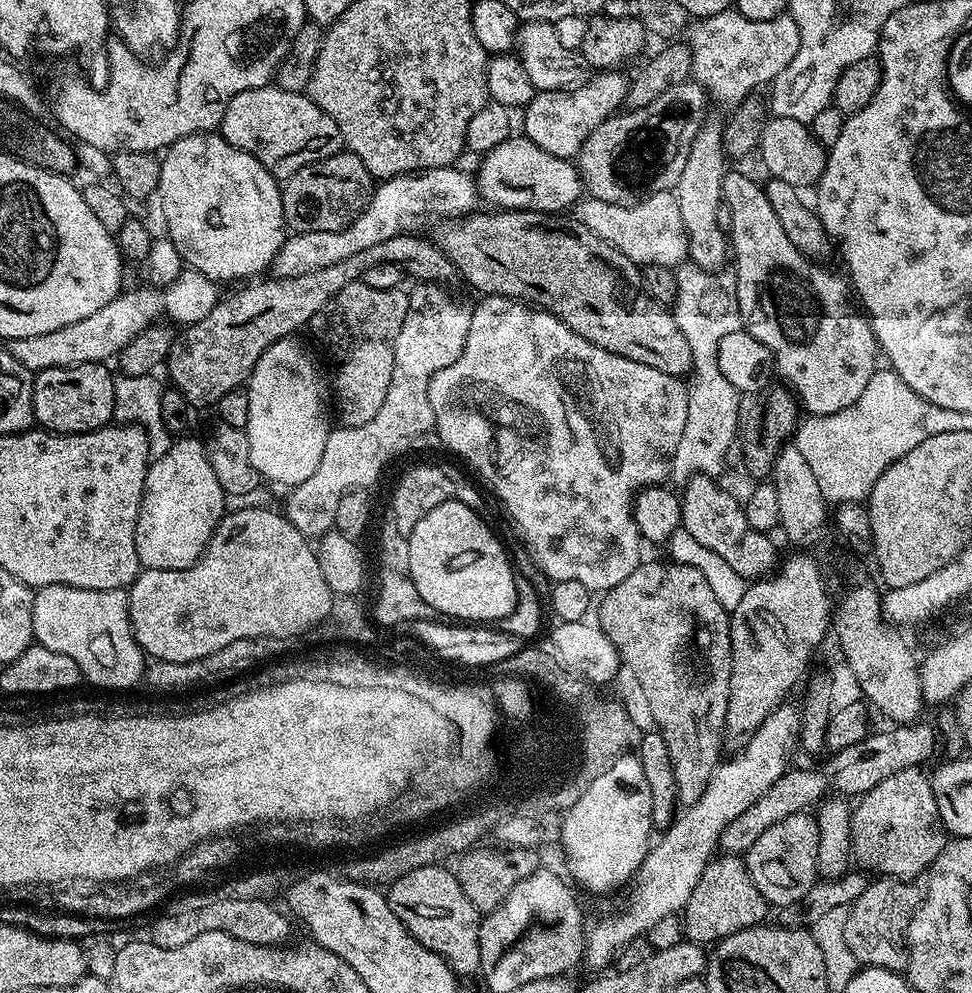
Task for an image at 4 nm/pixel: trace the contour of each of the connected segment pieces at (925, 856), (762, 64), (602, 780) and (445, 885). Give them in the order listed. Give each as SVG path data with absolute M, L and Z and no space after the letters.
M921 767L890 774L861 795L851 811L850 820L849 841L855 859L868 868L878 868L877 873L886 878L909 882L917 879L918 874L923 875L931 867L948 841L931 777Z
M729 10L697 19L687 29L686 43L693 54L691 79L695 83L701 84L715 103L717 100L720 104L735 106L753 95L759 84L771 85L772 79L778 74L782 74L782 70L786 70L786 66L790 66L794 54L798 54L800 35L791 14L785 14L773 20L751 20L740 12Z
M630 755L617 757L608 770L586 785L568 804L564 821L558 824L558 841L564 847L564 856L568 859L567 875L573 881L576 879L588 892L612 892L624 883L627 885L642 866L654 840L650 786L646 783L646 774L642 774L639 755Z
M439 864L410 870L387 889L388 905L422 946L438 954L456 971L457 976L477 975L480 972L480 921L482 913L462 894L458 878L451 867Z

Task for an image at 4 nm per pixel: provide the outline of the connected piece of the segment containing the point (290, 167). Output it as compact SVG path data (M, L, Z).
M275 86L242 90L230 98L219 133L230 146L246 150L277 178L293 176L302 166L330 158L341 151L340 131L330 118L304 92L291 92Z

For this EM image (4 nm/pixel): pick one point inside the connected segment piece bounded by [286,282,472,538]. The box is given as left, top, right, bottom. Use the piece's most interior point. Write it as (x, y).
(436, 328)

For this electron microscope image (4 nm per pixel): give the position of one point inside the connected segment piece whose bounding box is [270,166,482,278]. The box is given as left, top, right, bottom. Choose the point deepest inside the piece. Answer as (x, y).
(399, 206)

